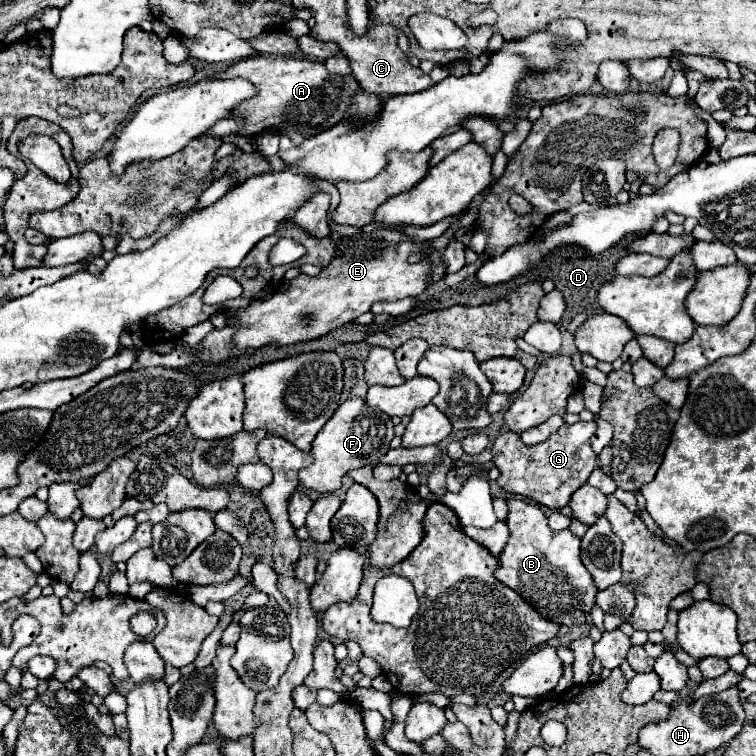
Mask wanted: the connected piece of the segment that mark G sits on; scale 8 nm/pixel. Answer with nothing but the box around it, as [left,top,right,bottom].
[491,420,597,510]

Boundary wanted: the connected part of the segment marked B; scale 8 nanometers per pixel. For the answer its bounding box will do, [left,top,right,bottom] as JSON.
[493,498,597,628]

